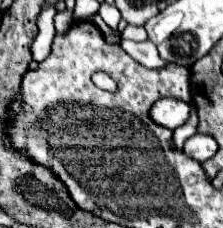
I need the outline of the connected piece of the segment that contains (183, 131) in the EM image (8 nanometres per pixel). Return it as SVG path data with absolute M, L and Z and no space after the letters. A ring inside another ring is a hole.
M190 101L190 117L188 117L188 121L174 131L174 145L176 145L178 149L182 149L184 141L196 133L196 125L198 125L198 113L196 113L194 103Z

